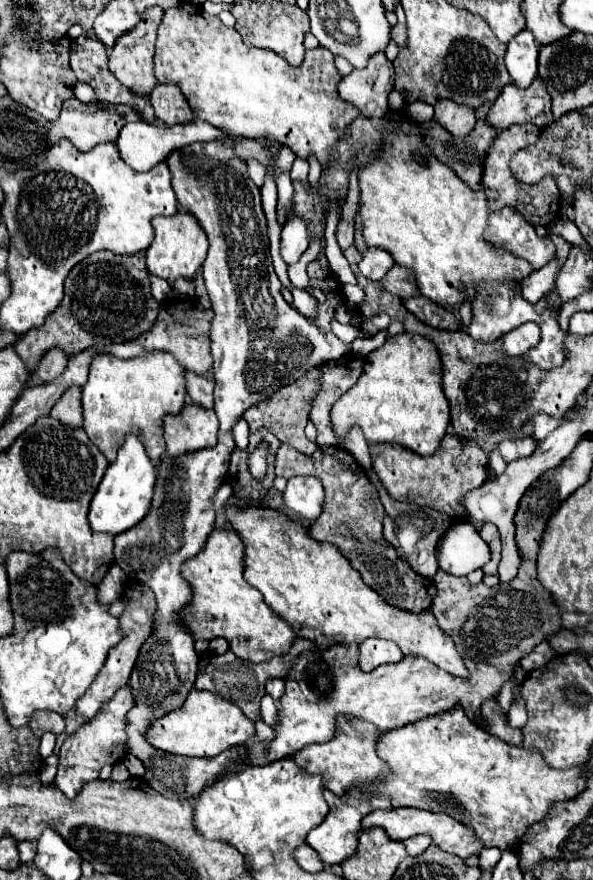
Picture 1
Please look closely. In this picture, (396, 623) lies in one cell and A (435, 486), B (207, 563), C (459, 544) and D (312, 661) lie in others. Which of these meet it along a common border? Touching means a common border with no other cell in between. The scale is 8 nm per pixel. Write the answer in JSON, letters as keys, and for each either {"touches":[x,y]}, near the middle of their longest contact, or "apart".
{"A":"apart","B":{"touches":[258,589]},"C":"apart","D":{"touches":[454,646]}}

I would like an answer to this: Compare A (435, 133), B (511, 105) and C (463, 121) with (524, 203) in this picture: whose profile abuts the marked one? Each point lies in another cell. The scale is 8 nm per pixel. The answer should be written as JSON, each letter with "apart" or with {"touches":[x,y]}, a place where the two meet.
{"A":{"touches":[483,159]},"B":{"touches":[521,124]},"C":"apart"}

